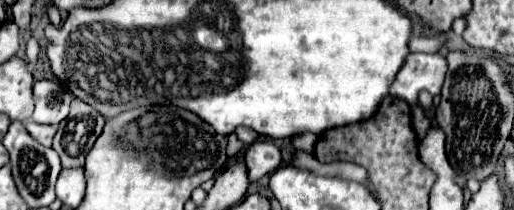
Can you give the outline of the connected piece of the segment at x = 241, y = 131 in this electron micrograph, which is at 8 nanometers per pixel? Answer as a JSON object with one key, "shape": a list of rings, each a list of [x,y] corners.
{"shape":[[[237,127],[237,129],[235,129],[235,133],[237,133],[237,137],[245,143],[245,147],[249,147],[249,145],[251,145],[251,143],[255,143],[257,139],[261,139],[261,135],[259,135],[257,131],[249,129],[249,127]]]}

